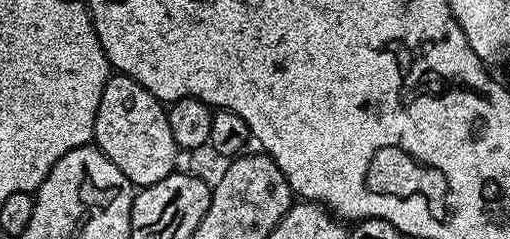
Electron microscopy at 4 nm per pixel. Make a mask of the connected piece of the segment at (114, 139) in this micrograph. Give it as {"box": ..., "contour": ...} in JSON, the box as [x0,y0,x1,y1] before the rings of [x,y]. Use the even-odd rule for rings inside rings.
{"box":[93,73,178,188],"contour":[[[112,73],[102,90],[94,121],[93,140],[102,154],[132,182],[133,188],[149,187],[177,170],[178,148],[174,133],[170,133],[170,121],[165,104],[155,99],[138,81],[128,75]]]}

